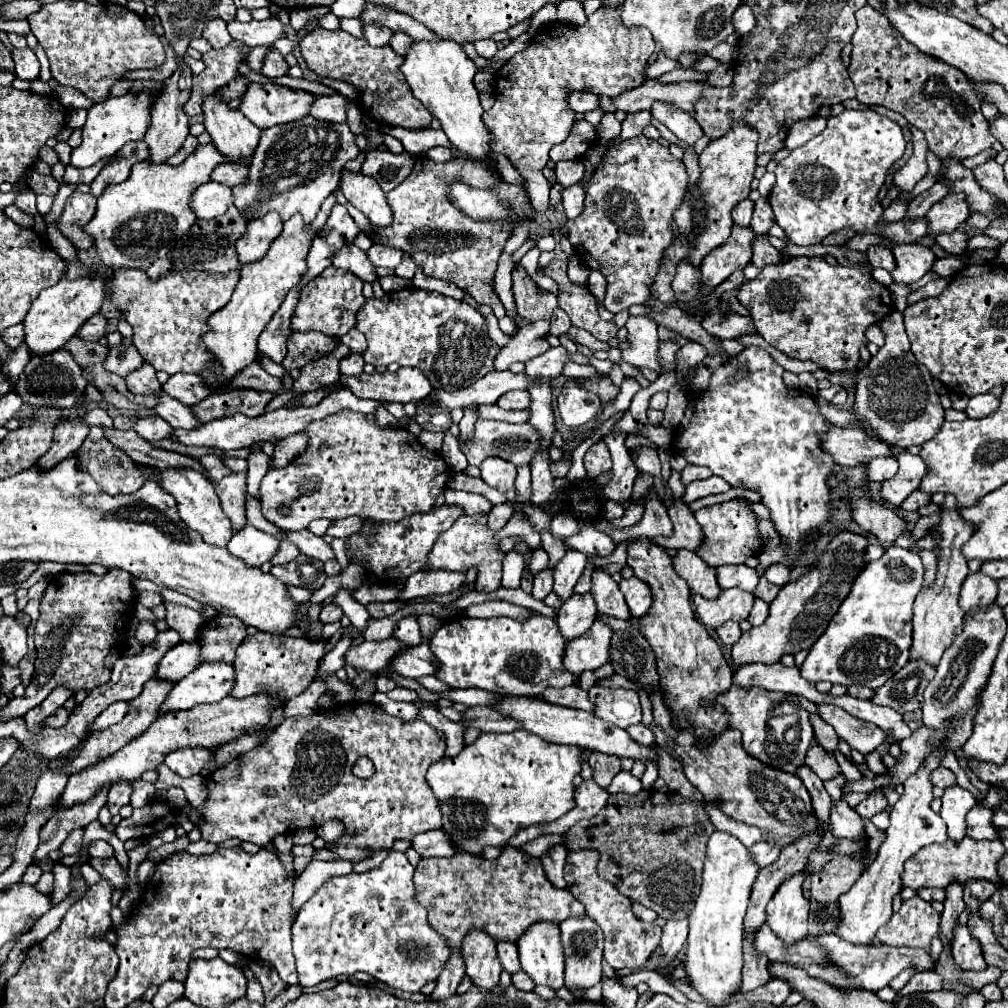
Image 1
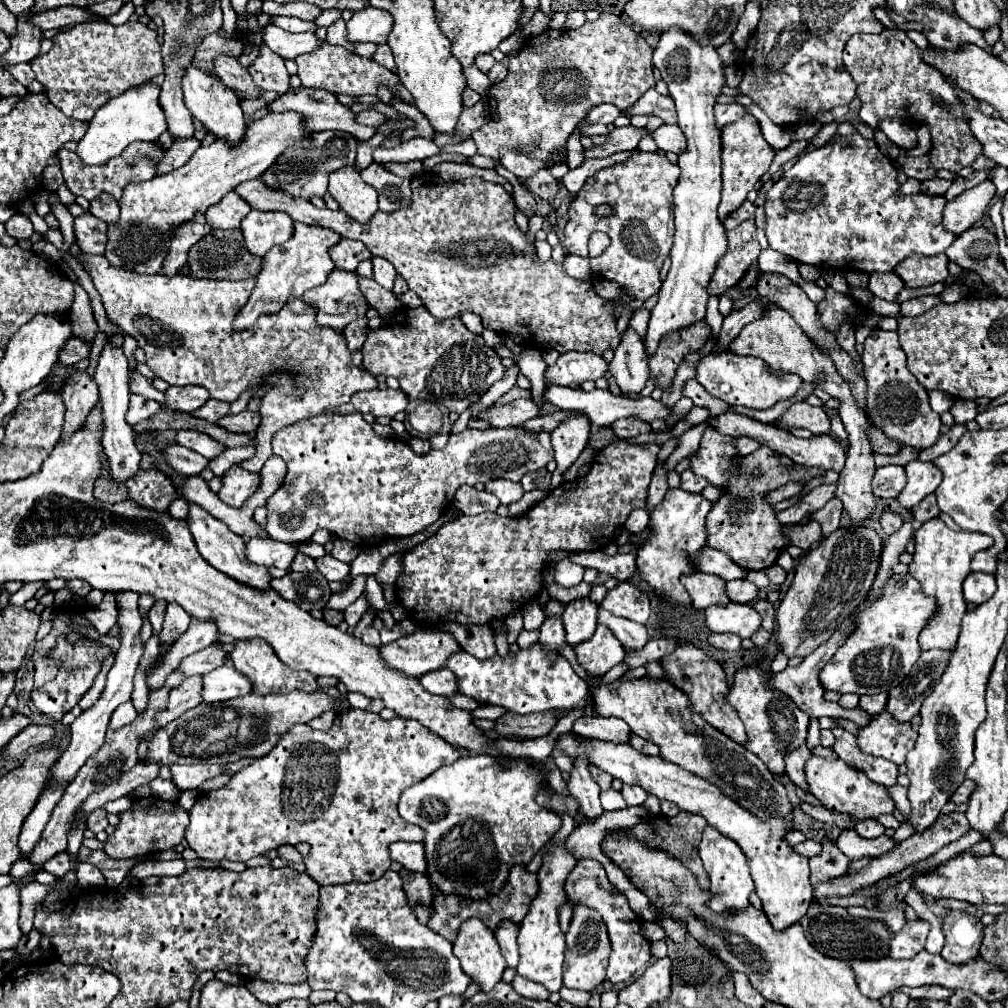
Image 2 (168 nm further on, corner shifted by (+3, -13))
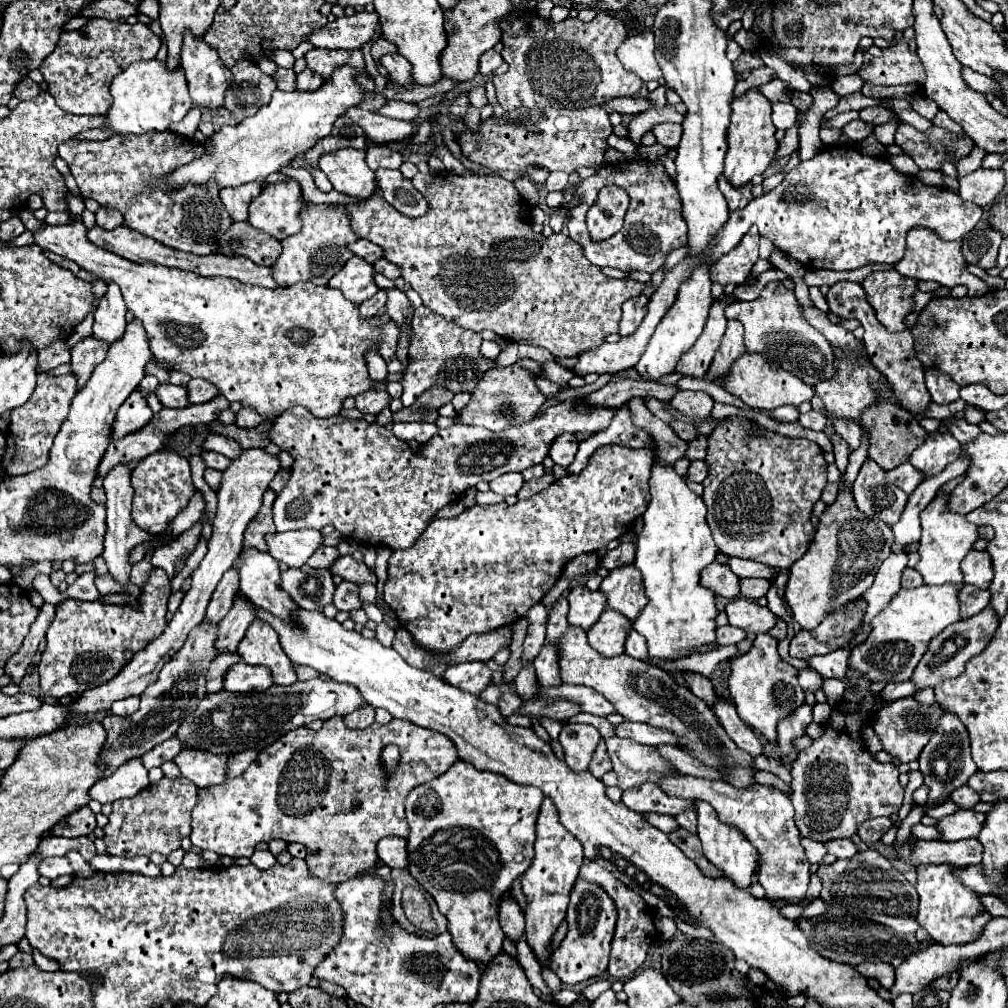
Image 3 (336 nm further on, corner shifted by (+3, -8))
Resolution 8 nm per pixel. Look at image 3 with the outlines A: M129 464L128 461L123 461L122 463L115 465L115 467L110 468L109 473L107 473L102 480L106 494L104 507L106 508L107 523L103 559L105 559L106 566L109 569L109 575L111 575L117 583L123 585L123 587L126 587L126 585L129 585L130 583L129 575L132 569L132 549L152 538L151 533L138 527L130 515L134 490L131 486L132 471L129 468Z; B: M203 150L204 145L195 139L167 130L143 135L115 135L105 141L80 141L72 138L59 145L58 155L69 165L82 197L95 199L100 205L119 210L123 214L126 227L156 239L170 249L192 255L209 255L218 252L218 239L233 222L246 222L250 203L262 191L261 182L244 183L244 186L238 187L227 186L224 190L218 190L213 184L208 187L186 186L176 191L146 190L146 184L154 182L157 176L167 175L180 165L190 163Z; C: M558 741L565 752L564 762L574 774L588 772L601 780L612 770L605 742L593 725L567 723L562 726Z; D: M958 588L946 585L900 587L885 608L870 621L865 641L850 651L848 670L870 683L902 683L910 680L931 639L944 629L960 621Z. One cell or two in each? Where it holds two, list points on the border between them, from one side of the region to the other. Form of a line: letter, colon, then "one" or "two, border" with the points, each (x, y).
A: one
B: two, border (219, 190), (218, 197), (220, 202), (233, 221)
C: two, border (602, 739), (592, 752), (588, 771)
D: one

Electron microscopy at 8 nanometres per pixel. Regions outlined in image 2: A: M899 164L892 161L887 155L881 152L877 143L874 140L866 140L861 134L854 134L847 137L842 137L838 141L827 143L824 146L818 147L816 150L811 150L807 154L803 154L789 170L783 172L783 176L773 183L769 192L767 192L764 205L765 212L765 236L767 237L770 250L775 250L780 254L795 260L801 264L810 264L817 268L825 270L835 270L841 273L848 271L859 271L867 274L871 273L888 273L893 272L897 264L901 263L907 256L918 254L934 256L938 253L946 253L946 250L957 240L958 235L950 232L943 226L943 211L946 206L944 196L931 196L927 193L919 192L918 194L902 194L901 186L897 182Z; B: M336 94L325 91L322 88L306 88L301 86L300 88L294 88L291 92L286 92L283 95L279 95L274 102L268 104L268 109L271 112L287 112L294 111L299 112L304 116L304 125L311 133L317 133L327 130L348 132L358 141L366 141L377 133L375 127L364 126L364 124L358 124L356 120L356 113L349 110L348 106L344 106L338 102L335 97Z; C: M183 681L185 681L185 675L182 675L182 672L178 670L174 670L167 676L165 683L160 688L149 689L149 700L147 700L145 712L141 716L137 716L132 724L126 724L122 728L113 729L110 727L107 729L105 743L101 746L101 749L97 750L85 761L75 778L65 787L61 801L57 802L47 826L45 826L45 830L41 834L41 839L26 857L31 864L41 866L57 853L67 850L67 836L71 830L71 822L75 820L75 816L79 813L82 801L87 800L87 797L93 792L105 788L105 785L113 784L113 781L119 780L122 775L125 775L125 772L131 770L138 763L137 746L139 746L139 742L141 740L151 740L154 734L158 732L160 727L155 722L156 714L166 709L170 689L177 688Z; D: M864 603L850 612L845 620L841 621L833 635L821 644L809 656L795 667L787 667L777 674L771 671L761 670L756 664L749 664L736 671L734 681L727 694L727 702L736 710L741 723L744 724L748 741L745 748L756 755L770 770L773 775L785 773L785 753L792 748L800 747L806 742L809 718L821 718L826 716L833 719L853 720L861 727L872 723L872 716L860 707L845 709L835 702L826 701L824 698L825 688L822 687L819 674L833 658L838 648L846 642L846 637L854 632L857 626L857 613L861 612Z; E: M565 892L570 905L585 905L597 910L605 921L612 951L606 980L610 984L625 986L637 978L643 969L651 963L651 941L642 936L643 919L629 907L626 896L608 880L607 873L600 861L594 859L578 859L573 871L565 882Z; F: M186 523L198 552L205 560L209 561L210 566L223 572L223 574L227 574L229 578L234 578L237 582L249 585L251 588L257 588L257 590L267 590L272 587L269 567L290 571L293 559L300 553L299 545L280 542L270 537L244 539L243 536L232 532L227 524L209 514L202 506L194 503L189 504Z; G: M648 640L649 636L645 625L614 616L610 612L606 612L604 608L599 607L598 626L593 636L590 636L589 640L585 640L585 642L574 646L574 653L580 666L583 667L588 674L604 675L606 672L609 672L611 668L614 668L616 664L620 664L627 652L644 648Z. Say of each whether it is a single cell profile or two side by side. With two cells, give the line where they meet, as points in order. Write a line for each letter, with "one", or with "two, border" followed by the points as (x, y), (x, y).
A: one
B: one
C: one
D: two, border (771, 672), (767, 683), (771, 687), (782, 691), (810, 716)
E: one
F: two, border (246, 539), (245, 556), (255, 563), (268, 567)
G: two, border (598, 624), (602, 623), (627, 651)

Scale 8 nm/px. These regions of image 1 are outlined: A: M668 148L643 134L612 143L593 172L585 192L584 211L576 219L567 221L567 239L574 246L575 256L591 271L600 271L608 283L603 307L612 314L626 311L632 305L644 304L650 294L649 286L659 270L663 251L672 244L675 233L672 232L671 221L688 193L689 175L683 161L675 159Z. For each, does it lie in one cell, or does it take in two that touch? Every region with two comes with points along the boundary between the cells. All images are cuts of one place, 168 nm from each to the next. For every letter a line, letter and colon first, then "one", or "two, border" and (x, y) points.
A: one

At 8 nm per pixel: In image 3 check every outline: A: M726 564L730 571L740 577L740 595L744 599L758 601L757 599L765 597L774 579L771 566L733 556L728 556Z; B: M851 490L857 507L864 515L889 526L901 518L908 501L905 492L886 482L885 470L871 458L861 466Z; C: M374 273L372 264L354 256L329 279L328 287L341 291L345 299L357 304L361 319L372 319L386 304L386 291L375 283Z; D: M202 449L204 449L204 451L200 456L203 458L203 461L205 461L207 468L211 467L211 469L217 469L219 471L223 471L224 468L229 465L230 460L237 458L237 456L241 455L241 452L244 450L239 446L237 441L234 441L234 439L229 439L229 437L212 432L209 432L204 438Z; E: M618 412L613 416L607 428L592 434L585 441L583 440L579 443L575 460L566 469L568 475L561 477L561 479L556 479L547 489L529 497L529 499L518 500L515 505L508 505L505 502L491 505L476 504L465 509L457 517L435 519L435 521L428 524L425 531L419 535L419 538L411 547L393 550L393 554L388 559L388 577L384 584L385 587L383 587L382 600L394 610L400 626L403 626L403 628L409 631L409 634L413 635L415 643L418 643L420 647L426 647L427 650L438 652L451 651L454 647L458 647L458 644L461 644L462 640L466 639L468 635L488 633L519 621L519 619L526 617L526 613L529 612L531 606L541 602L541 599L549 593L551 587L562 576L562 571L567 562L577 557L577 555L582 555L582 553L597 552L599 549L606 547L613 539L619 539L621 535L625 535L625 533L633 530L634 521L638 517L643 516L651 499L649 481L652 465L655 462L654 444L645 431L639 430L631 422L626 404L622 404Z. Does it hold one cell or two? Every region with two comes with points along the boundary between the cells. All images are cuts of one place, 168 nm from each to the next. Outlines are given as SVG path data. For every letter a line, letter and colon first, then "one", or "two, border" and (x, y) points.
A: two, border (740, 578), (764, 577), (771, 580)
B: one
C: two, border (380, 290), (369, 298), (358, 306)
D: two, border (204, 450), (220, 452), (229, 460)
E: two, border (652, 449), (648, 445), (600, 445), (588, 457), (585, 466), (579, 472), (568, 474)

